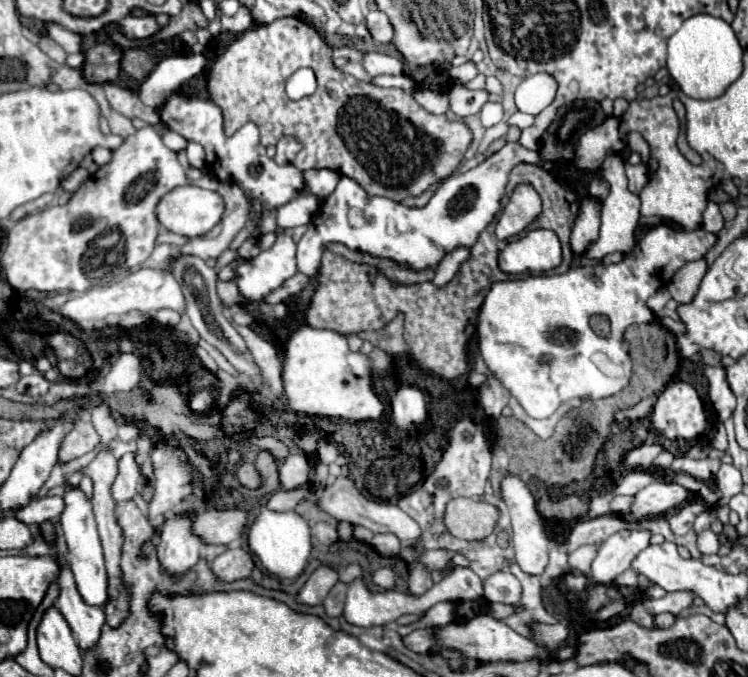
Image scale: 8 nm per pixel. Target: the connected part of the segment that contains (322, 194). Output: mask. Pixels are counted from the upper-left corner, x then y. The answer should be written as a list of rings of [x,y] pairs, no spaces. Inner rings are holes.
[[[308,169],[302,171],[306,177],[306,189],[302,193],[306,195],[316,195],[318,199],[326,199],[338,185],[340,173],[334,173],[332,169]]]

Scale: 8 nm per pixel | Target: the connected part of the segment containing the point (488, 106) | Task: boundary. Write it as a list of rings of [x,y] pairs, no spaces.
[[[484,103],[484,107],[480,109],[480,119],[484,127],[492,127],[496,123],[502,121],[502,105],[500,103]]]

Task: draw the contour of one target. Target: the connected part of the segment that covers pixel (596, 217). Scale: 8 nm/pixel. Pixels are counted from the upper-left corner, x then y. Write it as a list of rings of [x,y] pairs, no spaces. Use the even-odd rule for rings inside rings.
[[[588,197],[582,207],[580,215],[576,217],[570,245],[576,255],[584,255],[586,249],[598,239],[598,229],[600,229],[600,203],[592,197]]]

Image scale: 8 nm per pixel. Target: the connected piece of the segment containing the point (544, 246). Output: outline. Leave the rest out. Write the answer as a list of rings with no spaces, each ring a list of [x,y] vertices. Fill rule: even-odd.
[[[534,229],[524,237],[510,241],[498,255],[498,267],[508,275],[542,273],[562,263],[558,235],[550,229]]]

